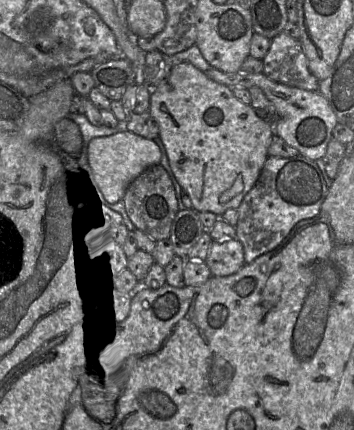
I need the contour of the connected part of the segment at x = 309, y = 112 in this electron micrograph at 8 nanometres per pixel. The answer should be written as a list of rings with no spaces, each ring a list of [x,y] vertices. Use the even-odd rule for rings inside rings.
[[[211,67],[205,71],[205,74],[211,80],[228,87],[246,89],[253,86],[259,87],[275,107],[274,134],[309,159],[315,161],[323,158],[328,144],[333,138],[332,131],[338,124],[338,120],[328,101],[321,93],[277,83],[267,78],[263,73],[242,71],[227,73]]]

